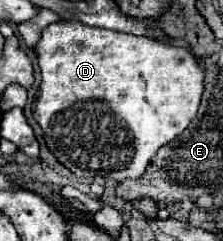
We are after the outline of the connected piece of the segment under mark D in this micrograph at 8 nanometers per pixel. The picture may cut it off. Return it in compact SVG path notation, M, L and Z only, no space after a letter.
M56 21L42 31L34 53L42 71L34 117L44 131L48 149L80 179L98 175L114 181L142 177L152 155L178 137L198 111L204 77L188 49L170 47L152 37L90 27L80 21Z

